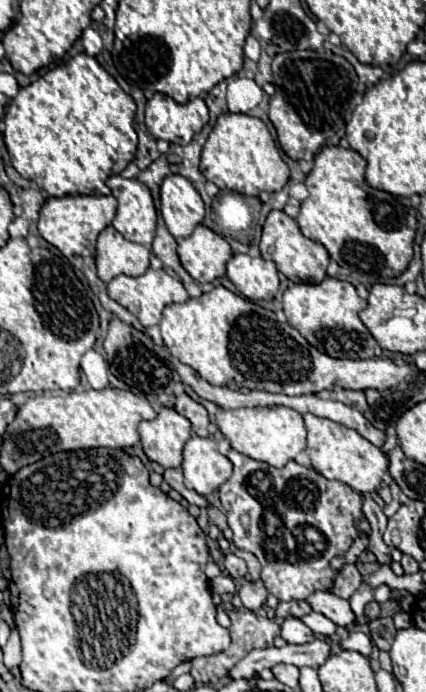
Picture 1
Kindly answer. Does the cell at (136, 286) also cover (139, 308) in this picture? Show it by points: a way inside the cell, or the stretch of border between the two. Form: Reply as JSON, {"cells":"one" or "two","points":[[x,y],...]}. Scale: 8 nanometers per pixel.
{"cells":"one","points":[[135,296]]}

